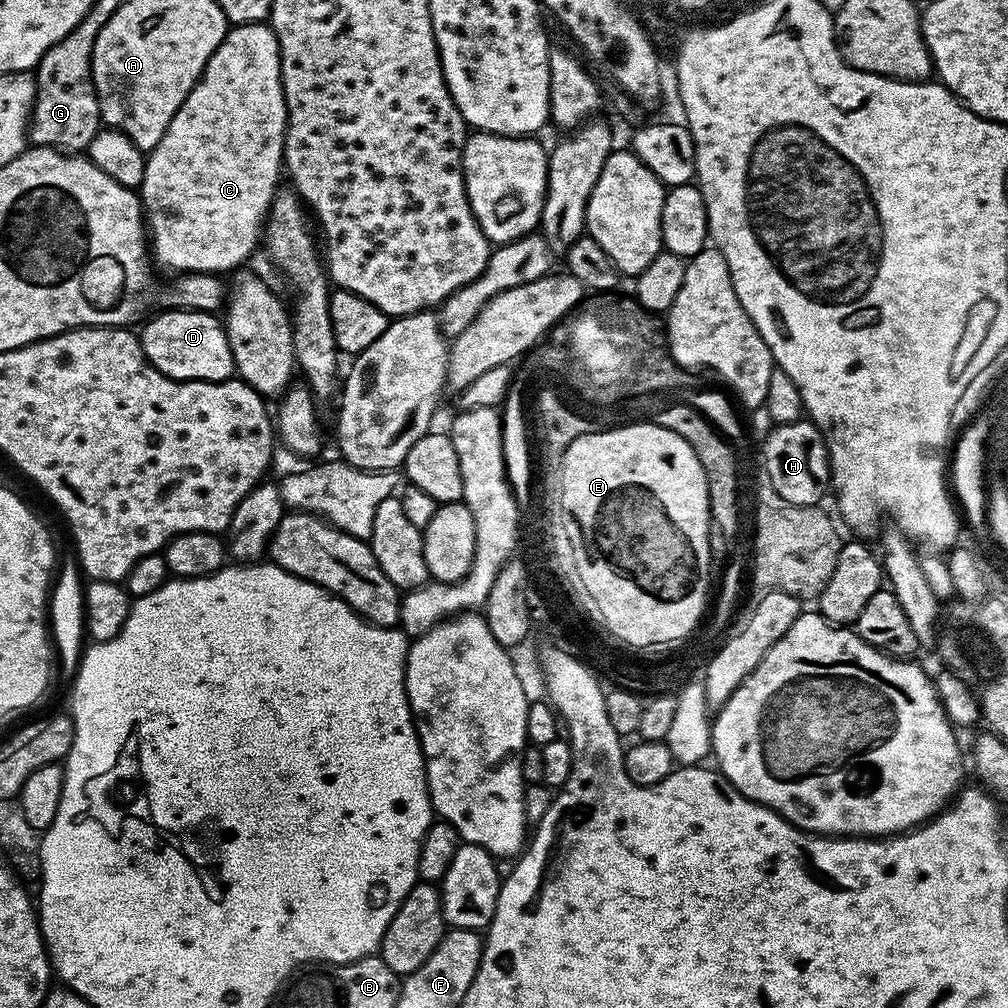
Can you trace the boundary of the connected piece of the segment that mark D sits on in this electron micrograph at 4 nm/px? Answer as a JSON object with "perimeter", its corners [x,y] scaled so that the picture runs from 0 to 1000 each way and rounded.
{"perimeter":[[[163,308],[143,326],[138,326],[143,354],[162,373],[171,377],[224,377],[231,372],[226,331],[221,320],[209,310]]]}

